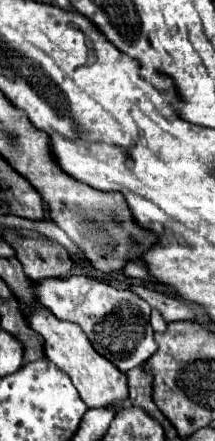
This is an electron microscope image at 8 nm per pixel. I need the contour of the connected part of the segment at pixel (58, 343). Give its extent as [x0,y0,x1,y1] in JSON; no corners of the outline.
[23,306,129,412]

